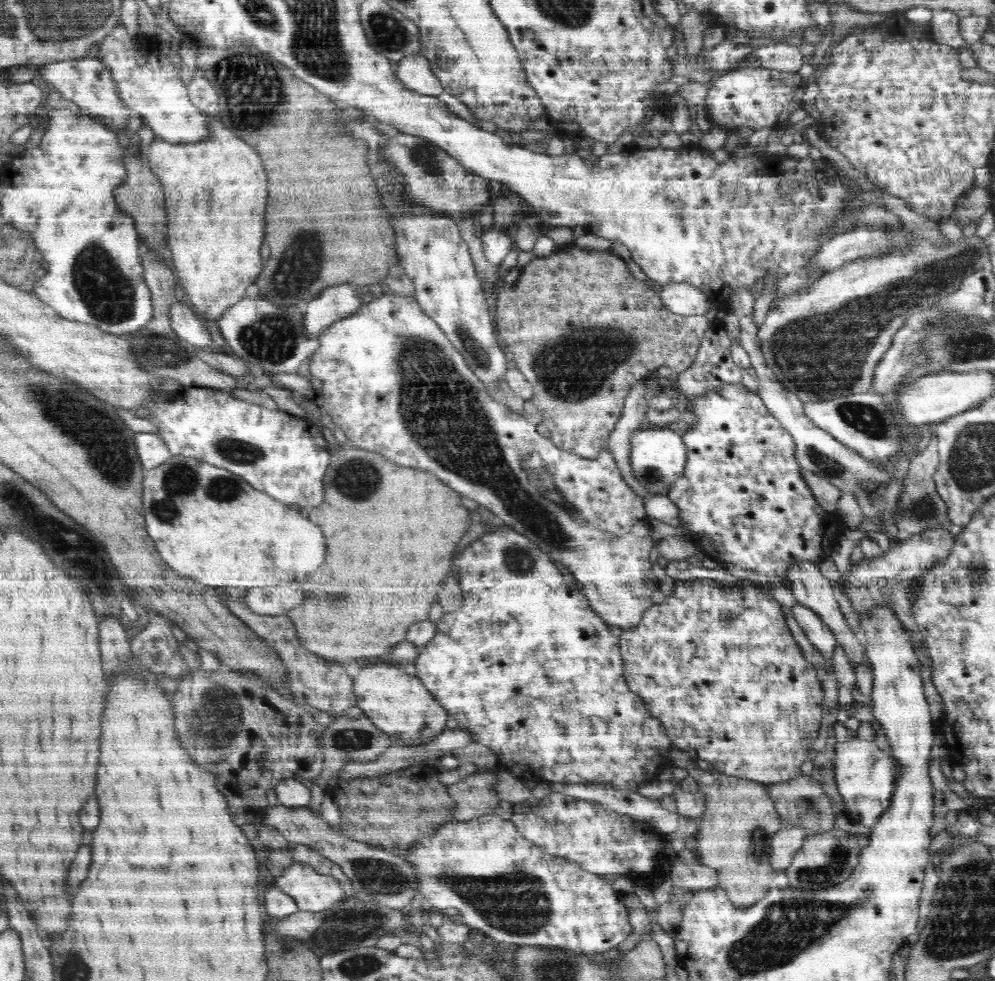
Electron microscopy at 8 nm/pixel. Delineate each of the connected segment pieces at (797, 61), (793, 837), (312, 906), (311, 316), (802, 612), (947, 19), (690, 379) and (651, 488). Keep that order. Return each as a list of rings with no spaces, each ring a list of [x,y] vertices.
[[[787,42],[761,46],[754,49],[750,55],[760,60],[760,67],[782,72],[798,72],[805,61],[798,47]]]
[[[786,827],[774,836],[772,840],[772,854],[770,854],[770,866],[780,872],[786,870],[792,862],[794,854],[802,848],[804,840],[810,833],[802,827]]]
[[[292,863],[275,878],[274,884],[291,896],[304,912],[322,912],[347,898],[332,875],[318,874],[306,863]]]
[[[348,282],[348,286],[332,286],[324,290],[324,294],[320,294],[316,300],[308,302],[308,306],[304,306],[303,327],[308,339],[318,339],[328,326],[350,316],[362,306],[356,293],[356,289],[360,291],[362,288],[350,284]]]
[[[798,602],[792,608],[792,614],[821,656],[832,658],[837,640],[833,632],[822,622],[822,619],[812,609]]]
[[[934,10],[928,24],[930,38],[938,43],[952,48],[968,47],[959,31],[961,17],[950,10]]]
[[[714,321],[708,325],[704,334],[694,362],[686,370],[678,373],[676,388],[678,388],[677,397],[680,401],[691,402],[694,397],[706,394],[716,387],[726,383],[740,383],[742,380],[742,371],[732,358],[731,340],[724,325]]]
[[[668,428],[634,431],[631,436],[630,464],[639,484],[654,495],[666,495],[677,478],[682,476],[687,451],[680,432]]]

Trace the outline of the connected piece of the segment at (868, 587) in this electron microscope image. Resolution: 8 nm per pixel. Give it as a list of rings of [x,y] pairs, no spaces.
[[[947,527],[936,528],[936,530],[926,530],[920,536],[910,536],[894,542],[889,550],[884,552],[881,557],[873,559],[862,559],[860,563],[853,564],[848,576],[841,576],[842,590],[847,594],[852,608],[859,614],[866,614],[872,609],[879,607],[878,604],[884,604],[884,595],[889,594],[895,598],[900,606],[899,617],[901,624],[908,627],[918,639],[924,648],[926,664],[930,668],[931,676],[933,674],[933,662],[927,652],[927,646],[923,642],[922,633],[919,631],[918,624],[914,620],[911,610],[913,593],[911,592],[911,582],[915,578],[925,576],[928,569],[931,569],[939,562],[943,562],[949,555],[954,546],[956,537],[952,537]]]

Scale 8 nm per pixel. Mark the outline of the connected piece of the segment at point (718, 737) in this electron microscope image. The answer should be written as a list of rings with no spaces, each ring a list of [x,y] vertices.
[[[675,579],[674,589],[662,603],[651,606],[640,619],[640,624],[623,629],[621,632],[618,645],[623,657],[623,677],[630,691],[642,699],[648,708],[648,713],[662,723],[674,746],[677,746],[680,751],[692,753],[695,760],[699,759],[710,763],[719,773],[759,782],[763,785],[800,778],[802,764],[808,761],[810,744],[813,744],[819,734],[818,730],[824,715],[824,690],[816,677],[816,668],[805,659],[803,650],[794,641],[794,636],[786,625],[784,615],[780,603],[776,602],[770,593],[760,591],[758,587],[744,581],[744,579],[740,579],[732,586],[716,586],[714,580],[683,581]]]

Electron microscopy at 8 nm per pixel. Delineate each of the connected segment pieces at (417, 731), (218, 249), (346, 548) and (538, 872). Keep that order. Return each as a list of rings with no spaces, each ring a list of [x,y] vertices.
[[[372,664],[360,670],[354,678],[356,707],[370,718],[372,724],[386,734],[394,734],[394,740],[404,744],[430,742],[442,733],[450,715],[444,707],[422,686],[422,682],[410,674],[402,676],[402,670],[390,664]]]
[[[218,115],[208,117],[210,117],[209,135],[204,140],[195,143],[167,143],[164,139],[156,137],[154,142],[149,144],[146,151],[142,153],[142,158],[147,161],[152,172],[156,174],[156,178],[160,181],[161,188],[165,192],[167,243],[172,253],[174,266],[176,266],[177,282],[182,286],[186,301],[192,306],[196,314],[205,321],[217,321],[231,306],[246,296],[248,286],[254,282],[254,278],[260,274],[260,270],[264,266],[264,262],[260,260],[260,244],[264,238],[264,210],[266,210],[266,198],[268,198],[268,182],[266,182],[266,172],[264,172],[264,164],[260,162],[260,156],[246,142],[242,142],[228,128],[224,128],[224,124],[220,122]]]
[[[341,445],[331,454],[323,484],[324,502],[310,512],[310,520],[318,524],[326,536],[326,568],[320,566],[320,570],[304,578],[304,604],[290,610],[288,616],[296,624],[300,644],[326,660],[348,662],[382,656],[402,642],[408,628],[424,620],[430,608],[438,603],[436,592],[440,590],[440,582],[448,576],[448,562],[452,560],[456,544],[462,540],[456,536],[464,534],[468,528],[468,510],[462,506],[460,494],[440,482],[434,474],[404,468],[380,453],[350,446]]]
[[[497,811],[470,821],[456,820],[444,824],[436,834],[424,838],[406,854],[418,878],[418,894],[422,894],[434,908],[456,908],[464,924],[486,932],[496,942],[528,946],[556,946],[582,954],[603,953],[617,948],[630,934],[628,910],[621,894],[606,883],[603,875],[580,870],[580,865],[566,858],[548,854],[542,847],[524,838],[511,821],[502,820]]]

